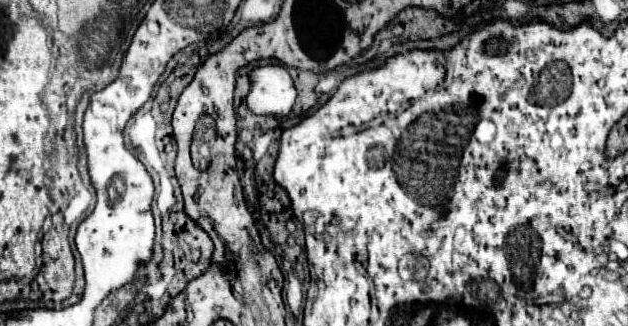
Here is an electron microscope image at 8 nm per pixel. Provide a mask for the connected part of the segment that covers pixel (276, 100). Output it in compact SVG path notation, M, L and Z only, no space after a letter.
M259 65L253 71L249 71L249 81L251 81L251 89L247 93L247 105L253 113L283 117L291 111L297 93L295 93L293 81L283 65Z

